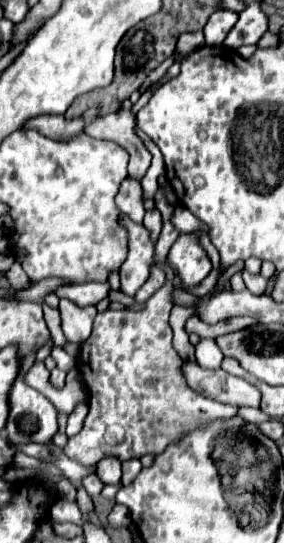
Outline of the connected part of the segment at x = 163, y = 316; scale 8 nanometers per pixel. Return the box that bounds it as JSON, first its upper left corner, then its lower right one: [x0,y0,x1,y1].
[64,190,238,466]

